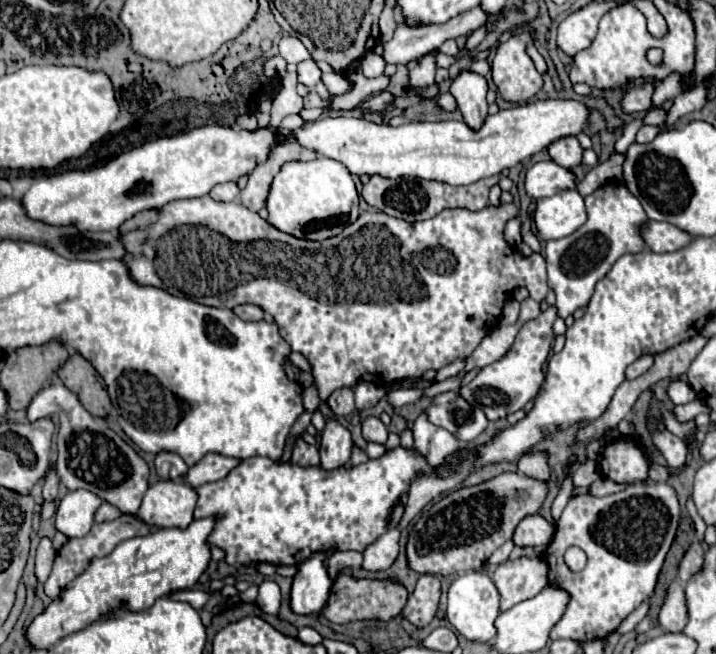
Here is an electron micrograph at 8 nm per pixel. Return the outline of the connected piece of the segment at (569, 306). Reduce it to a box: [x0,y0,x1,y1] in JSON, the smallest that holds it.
[545,184,647,318]

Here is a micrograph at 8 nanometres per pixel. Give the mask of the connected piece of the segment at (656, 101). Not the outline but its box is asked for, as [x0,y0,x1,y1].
[653,74,687,106]

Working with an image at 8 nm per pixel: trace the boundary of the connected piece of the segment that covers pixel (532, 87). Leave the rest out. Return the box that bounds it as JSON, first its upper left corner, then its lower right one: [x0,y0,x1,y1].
[491,30,543,102]

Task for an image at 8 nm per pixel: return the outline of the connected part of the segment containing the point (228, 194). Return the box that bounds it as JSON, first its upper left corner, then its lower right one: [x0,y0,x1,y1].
[209,182,239,202]

